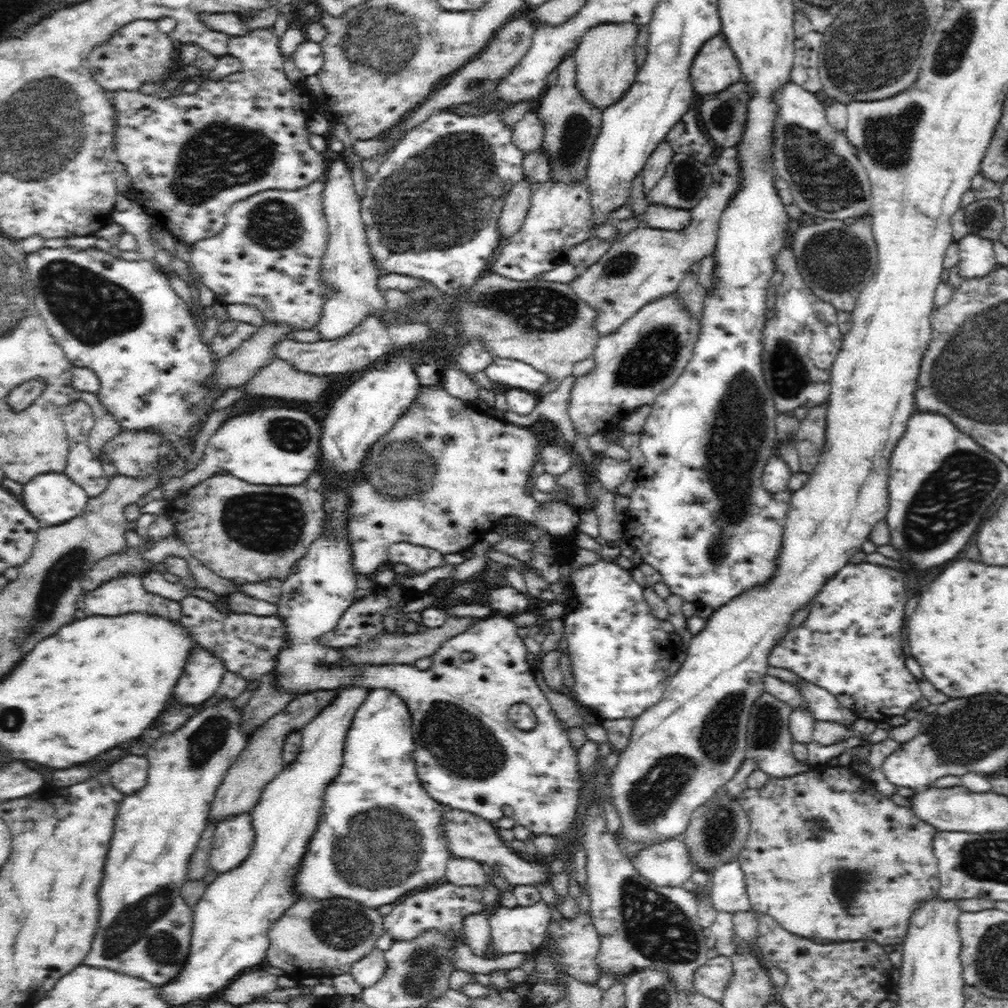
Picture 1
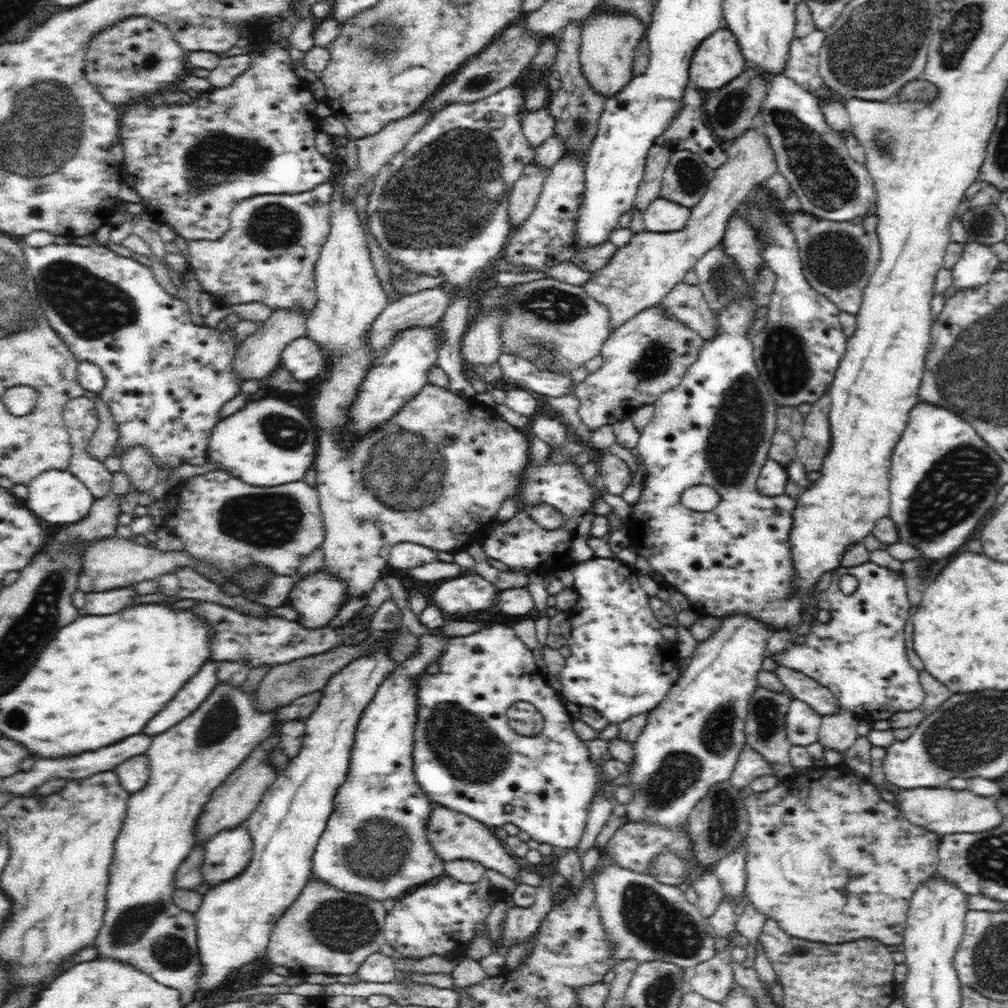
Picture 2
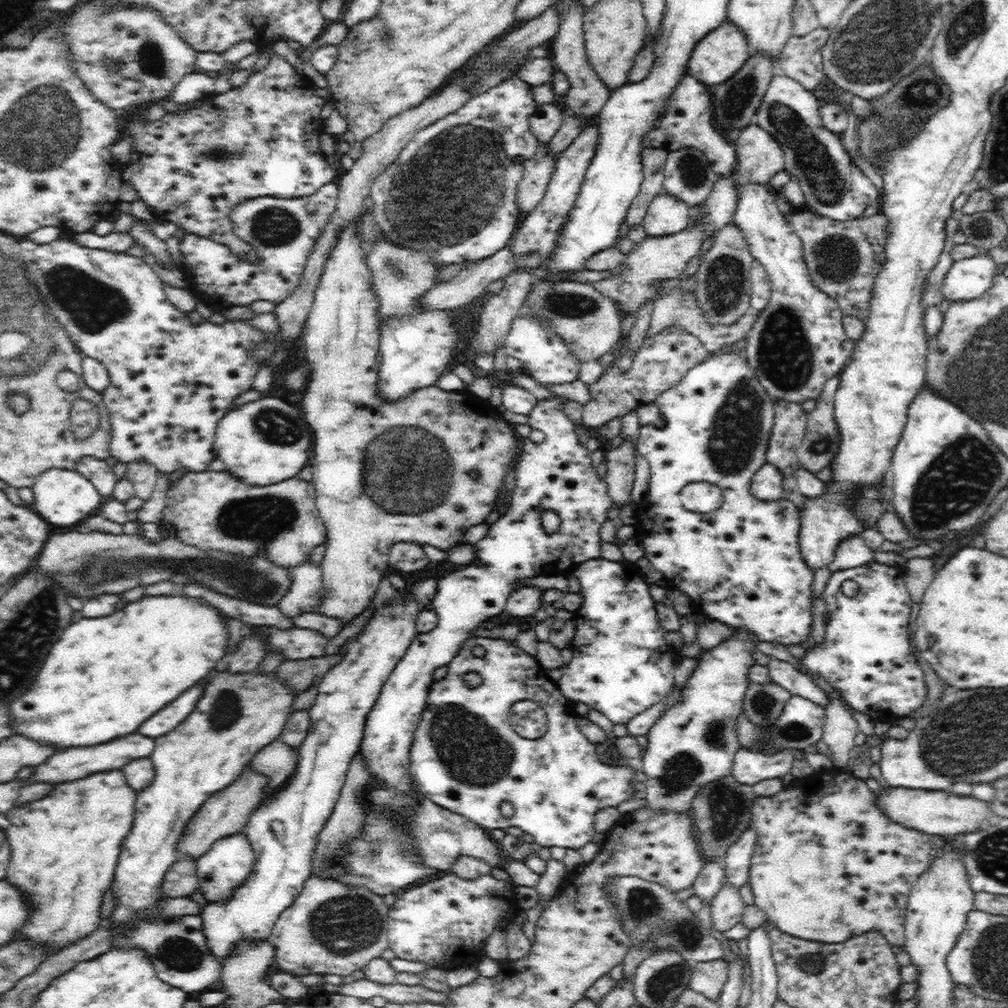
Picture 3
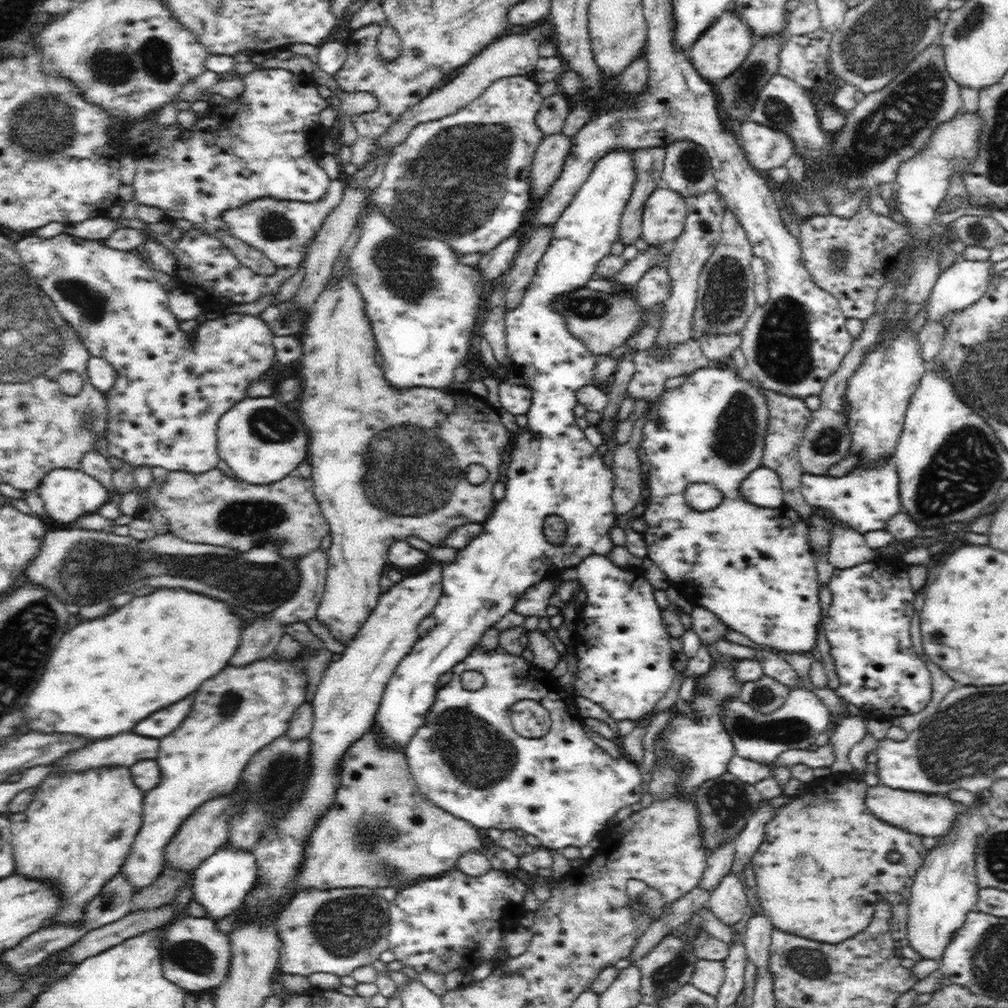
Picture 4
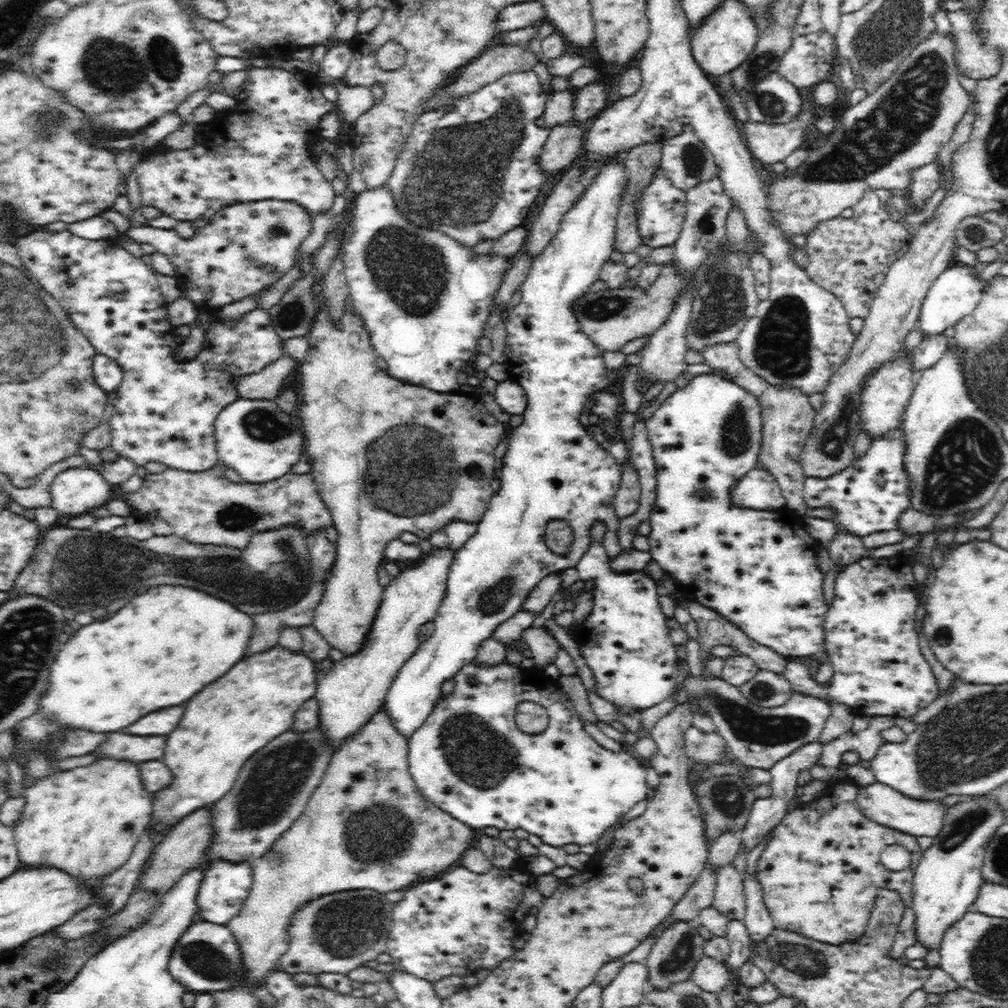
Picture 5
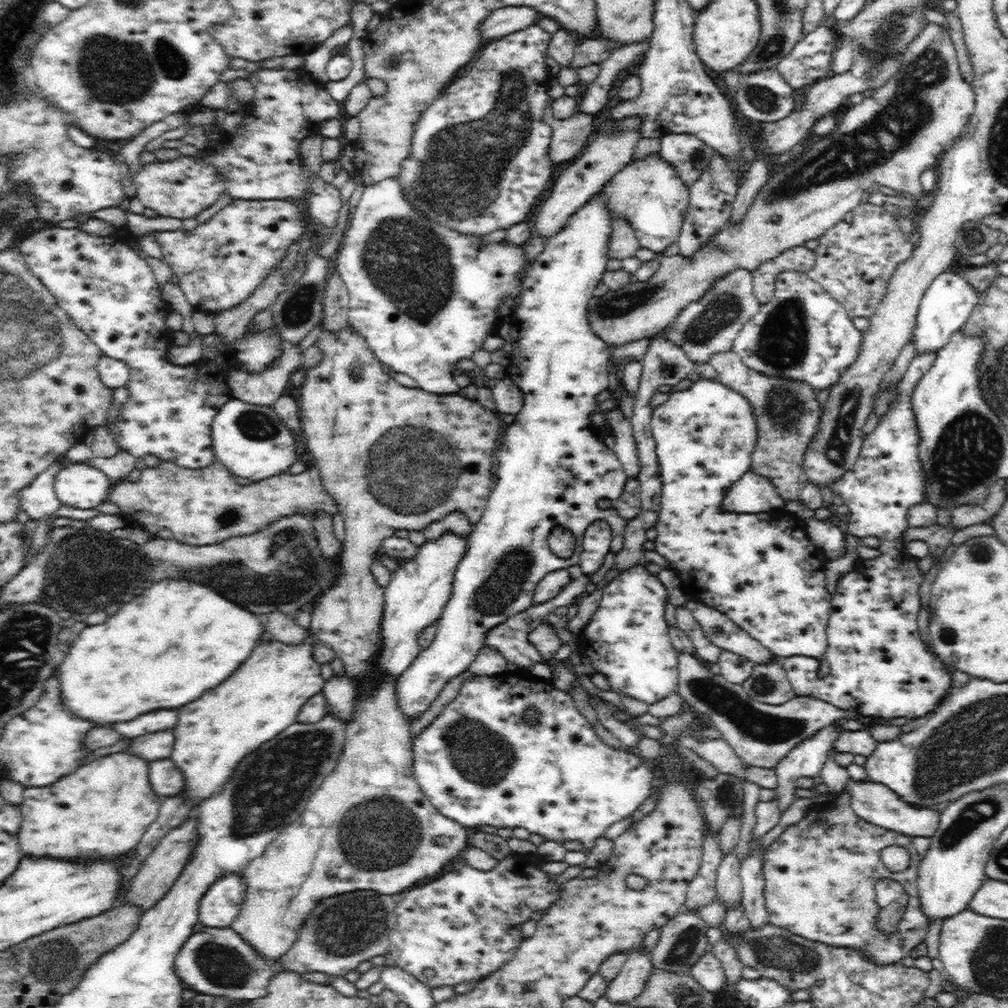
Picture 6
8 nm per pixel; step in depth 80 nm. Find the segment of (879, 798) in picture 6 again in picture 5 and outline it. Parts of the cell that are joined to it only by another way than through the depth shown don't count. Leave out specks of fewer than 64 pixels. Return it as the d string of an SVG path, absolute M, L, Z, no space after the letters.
M876 781L867 787L858 786L856 808L865 817L868 817L868 820L876 822L877 825L892 828L916 838L922 836L936 838L943 830L945 824L944 814L946 814L947 807L940 801L912 800L912 798L898 793L892 787Z

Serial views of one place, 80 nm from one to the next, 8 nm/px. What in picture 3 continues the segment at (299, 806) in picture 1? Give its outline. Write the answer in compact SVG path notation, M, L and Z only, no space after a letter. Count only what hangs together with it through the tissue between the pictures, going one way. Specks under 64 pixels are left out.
M426 578L426 580L414 582L404 592L404 602L392 602L386 608L374 610L372 618L366 622L364 632L360 636L356 636L352 642L346 641L347 652L344 658L330 667L322 676L321 681L316 684L317 698L309 711L310 730L299 747L301 752L299 770L284 790L272 794L272 798L263 800L258 805L258 808L249 816L250 822L243 828L242 832L248 836L248 842L255 854L253 873L247 878L246 884L234 892L234 898L230 898L222 906L206 904L199 911L198 915L201 918L204 931L206 931L207 942L210 943L212 951L222 959L222 964L223 960L228 958L236 940L270 935L272 927L276 924L276 919L286 908L292 906L293 900L304 888L304 882L312 877L312 856L314 856L316 841L325 826L325 820L329 814L332 814L332 810L338 802L349 762L359 752L359 744L367 730L369 716L375 708L376 702L379 701L383 686L395 666L399 664L400 659L410 648L410 642L414 641L415 636L419 634L414 626L416 616L422 608L426 608L434 600L435 594L438 592L438 584L436 578Z

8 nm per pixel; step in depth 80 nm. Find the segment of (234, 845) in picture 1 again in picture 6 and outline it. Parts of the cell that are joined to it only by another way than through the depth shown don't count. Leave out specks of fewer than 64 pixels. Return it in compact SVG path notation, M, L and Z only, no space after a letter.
M228 873L216 880L199 900L199 922L214 929L227 929L240 914L244 902L244 877Z

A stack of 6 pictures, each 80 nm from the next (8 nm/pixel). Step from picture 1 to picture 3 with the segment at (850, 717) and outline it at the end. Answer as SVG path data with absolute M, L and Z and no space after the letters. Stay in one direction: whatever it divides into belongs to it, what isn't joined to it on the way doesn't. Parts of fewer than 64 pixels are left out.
M770 657L767 668L771 680L783 686L791 696L802 696L802 698L824 708L830 705L829 696L816 685L812 677L798 671L790 663Z

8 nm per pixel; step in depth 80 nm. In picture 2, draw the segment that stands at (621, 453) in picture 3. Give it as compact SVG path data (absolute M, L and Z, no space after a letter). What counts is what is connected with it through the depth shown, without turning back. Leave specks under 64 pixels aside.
M609 452L600 460L598 478L606 492L621 495L630 486L632 475L628 464Z

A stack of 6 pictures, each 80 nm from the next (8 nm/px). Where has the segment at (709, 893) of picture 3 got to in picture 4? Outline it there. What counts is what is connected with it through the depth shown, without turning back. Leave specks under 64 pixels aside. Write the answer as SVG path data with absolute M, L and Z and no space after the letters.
M733 842L720 844L720 848L709 851L707 865L699 882L699 887L712 892L728 872L731 872L734 858Z

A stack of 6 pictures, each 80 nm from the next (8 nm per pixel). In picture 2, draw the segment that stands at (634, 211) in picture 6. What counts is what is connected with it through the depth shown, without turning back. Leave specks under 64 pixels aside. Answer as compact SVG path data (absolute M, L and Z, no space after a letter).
M658 197L652 200L650 206L643 213L646 231L672 233L686 227L689 222L691 208Z

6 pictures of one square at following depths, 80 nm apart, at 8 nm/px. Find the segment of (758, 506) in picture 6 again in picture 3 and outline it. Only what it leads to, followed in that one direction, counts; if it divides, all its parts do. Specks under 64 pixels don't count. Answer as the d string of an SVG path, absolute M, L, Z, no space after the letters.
M764 463L752 476L751 491L760 501L776 501L783 498L782 471L774 465Z

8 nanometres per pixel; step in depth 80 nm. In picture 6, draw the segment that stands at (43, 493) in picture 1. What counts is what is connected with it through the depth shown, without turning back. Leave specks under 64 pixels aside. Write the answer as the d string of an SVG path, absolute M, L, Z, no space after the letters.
M73 462L56 474L53 487L61 504L72 508L96 508L106 502L114 483L89 462Z

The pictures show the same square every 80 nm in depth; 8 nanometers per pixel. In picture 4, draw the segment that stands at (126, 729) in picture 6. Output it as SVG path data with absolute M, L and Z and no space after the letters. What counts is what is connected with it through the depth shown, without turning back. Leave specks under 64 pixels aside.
M193 695L184 698L184 702L176 702L176 706L170 706L168 710L160 710L148 718L144 718L134 732L149 738L162 738L166 734L171 734L174 728L179 728L180 724L188 717L192 711Z

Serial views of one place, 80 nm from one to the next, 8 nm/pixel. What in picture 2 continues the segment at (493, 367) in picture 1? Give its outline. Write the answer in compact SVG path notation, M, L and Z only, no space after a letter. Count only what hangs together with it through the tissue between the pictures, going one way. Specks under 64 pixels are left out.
M503 353L497 363L500 365L502 378L520 389L527 389L537 396L572 394L574 386L570 383L569 375L540 372L532 362L508 353Z

